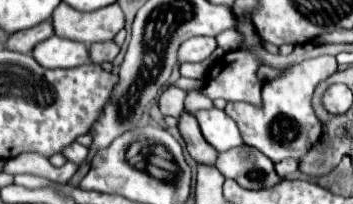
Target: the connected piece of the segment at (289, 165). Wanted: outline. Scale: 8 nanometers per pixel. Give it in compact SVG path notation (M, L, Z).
M281 160L279 164L275 164L275 172L277 172L281 178L297 172L297 160Z

